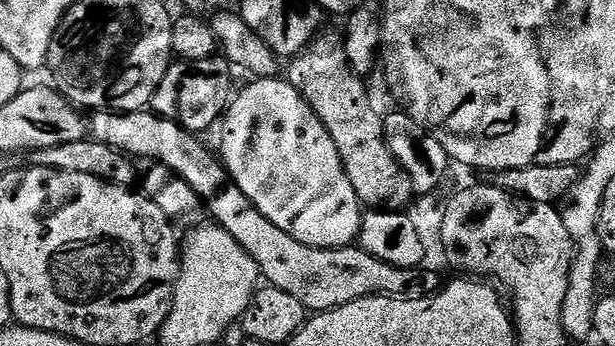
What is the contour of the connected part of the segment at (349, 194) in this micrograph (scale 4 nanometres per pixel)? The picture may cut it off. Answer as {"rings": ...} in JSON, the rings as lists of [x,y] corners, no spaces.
{"rings":[[[285,77],[254,78],[233,95],[221,119],[220,157],[230,178],[251,204],[292,240],[338,250],[357,243],[364,207],[344,172],[340,152],[316,112]]]}

